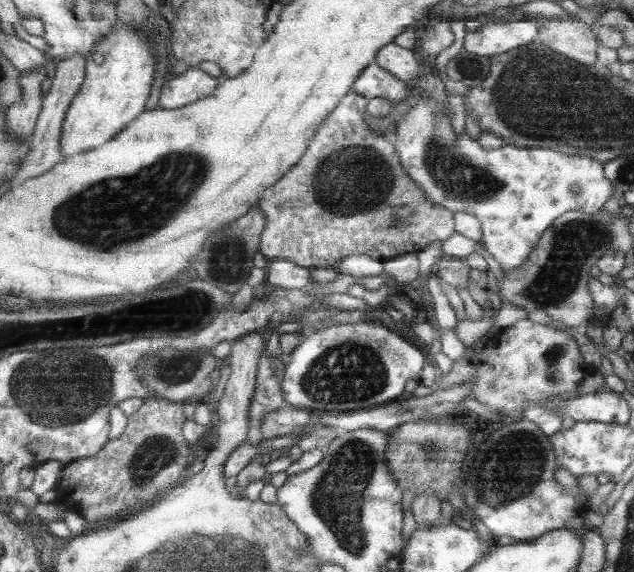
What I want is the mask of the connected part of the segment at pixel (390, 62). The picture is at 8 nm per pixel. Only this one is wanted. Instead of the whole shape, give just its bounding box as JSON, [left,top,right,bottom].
[375,43,420,83]

